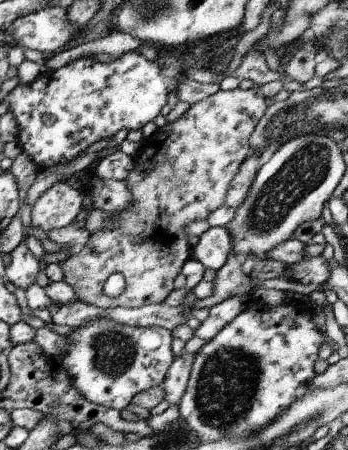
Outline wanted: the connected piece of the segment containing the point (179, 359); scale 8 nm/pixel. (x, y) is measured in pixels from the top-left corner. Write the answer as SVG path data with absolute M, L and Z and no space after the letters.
M182 350L180 356L173 357L160 387L163 389L164 399L170 404L178 404L185 390L190 366L192 365L195 353L187 353Z

